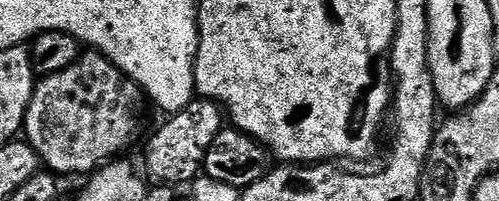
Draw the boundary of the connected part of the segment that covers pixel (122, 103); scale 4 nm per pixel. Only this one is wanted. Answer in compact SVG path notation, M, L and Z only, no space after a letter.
M98 52L80 53L79 59L69 68L40 77L35 84L33 100L23 121L22 133L37 152L40 163L56 176L63 174L90 175L104 164L118 159L139 134L139 109L145 95L131 78L127 78L109 59Z

